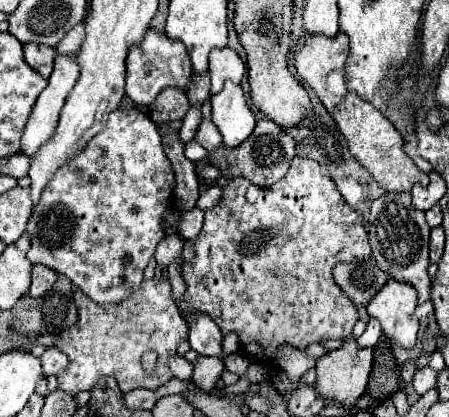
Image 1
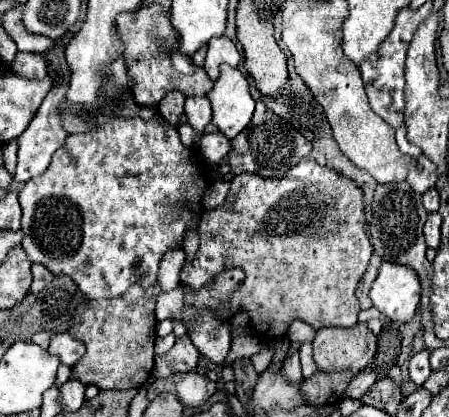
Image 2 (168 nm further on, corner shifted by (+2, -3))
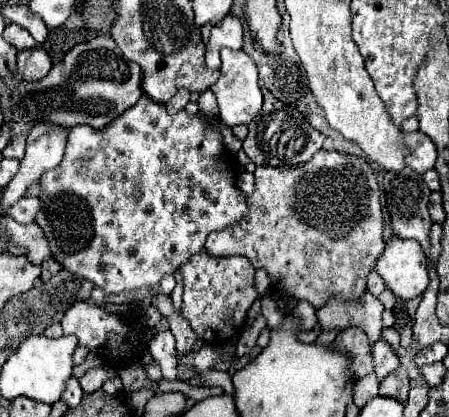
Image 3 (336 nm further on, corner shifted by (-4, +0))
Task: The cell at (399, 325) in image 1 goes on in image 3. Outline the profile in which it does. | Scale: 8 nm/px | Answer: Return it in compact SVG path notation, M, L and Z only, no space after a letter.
M391 238L379 256L375 270L385 282L385 288L399 300L413 300L429 286L427 258L417 242Z

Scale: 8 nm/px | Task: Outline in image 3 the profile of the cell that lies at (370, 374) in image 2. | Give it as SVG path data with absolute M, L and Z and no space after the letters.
M379 340L373 346L371 354L373 354L373 372L379 382L399 366L399 356L391 350L391 346L385 340Z

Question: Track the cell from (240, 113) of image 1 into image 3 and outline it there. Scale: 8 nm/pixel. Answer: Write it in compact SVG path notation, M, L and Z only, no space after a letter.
M227 48L221 50L221 62L223 62L221 76L211 86L211 90L219 102L219 118L223 124L227 124L231 128L237 124L249 124L255 118L255 114L261 110L261 104L263 104L263 96L261 96L261 90L257 84L257 66L243 50L233 52Z

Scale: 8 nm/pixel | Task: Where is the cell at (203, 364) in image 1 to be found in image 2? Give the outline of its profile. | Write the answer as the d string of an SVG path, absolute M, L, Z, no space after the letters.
M189 335L181 337L175 341L175 345L165 353L155 357L155 367L153 373L155 377L169 377L171 373L187 373L197 367L199 361L199 351L191 343Z

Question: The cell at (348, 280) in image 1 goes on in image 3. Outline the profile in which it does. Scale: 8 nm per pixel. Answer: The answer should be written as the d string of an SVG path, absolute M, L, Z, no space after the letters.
M375 270L369 274L369 280L367 280L367 290L369 290L373 296L379 296L379 294L385 290L383 280L379 278L379 274L377 274Z

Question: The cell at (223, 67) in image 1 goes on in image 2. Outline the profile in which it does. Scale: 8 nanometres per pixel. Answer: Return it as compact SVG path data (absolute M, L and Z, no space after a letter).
M225 35L213 37L213 41L209 41L205 71L215 81L219 77L219 65L221 63L229 63L231 67L237 67L239 59L241 59L241 55L239 55L235 43L229 37L225 37Z

